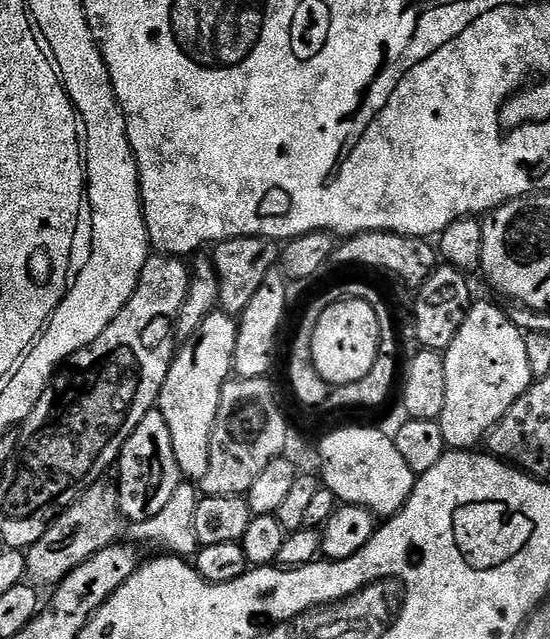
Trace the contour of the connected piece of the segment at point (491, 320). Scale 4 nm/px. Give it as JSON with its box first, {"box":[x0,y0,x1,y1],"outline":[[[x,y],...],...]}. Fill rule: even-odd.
{"box":[438,300,534,451],"outline":[[[475,300],[464,327],[444,351],[444,411],[438,416],[444,443],[454,451],[470,451],[483,444],[484,438],[504,415],[530,390],[534,381],[528,367],[528,347],[521,329],[510,321],[509,312],[497,309],[490,301]]]}

